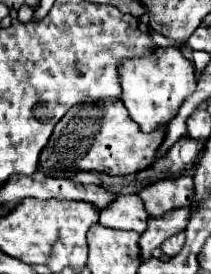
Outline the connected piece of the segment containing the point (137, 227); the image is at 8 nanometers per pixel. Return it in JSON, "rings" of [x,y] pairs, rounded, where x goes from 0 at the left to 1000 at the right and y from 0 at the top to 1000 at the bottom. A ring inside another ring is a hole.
{"rings":[[[583,708],[517,759],[479,766],[469,810],[536,839],[630,839],[678,854],[706,781],[649,708]]]}

